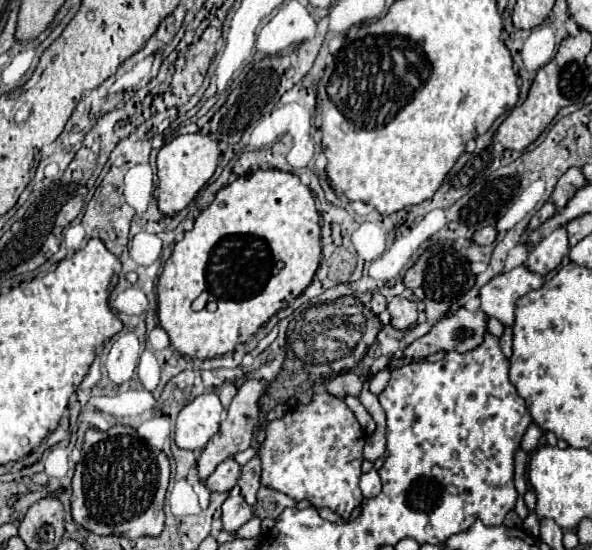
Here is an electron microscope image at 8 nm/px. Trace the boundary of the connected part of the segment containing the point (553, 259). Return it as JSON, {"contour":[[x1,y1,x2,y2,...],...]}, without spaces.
{"contour":[[558,227,530,251,524,265,540,275,546,275,560,265,560,261,564,259,564,255,568,251,570,251,570,247,568,247,566,229]]}

